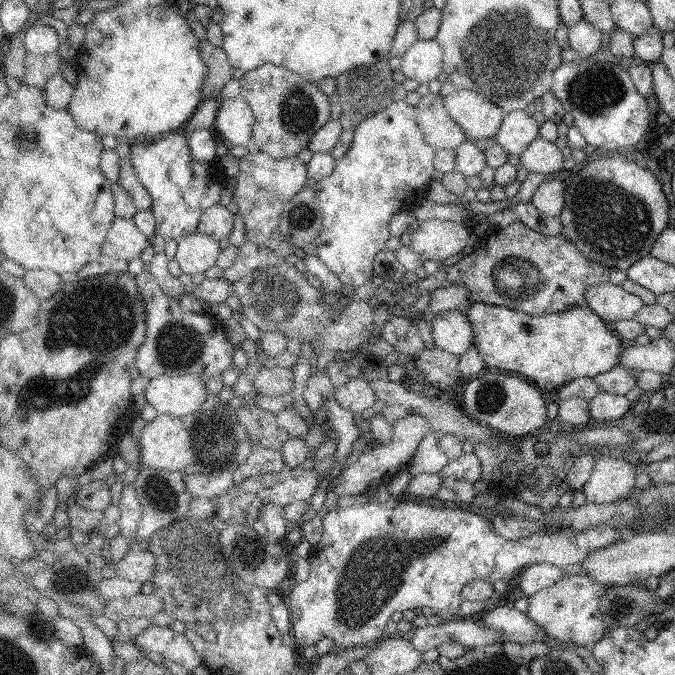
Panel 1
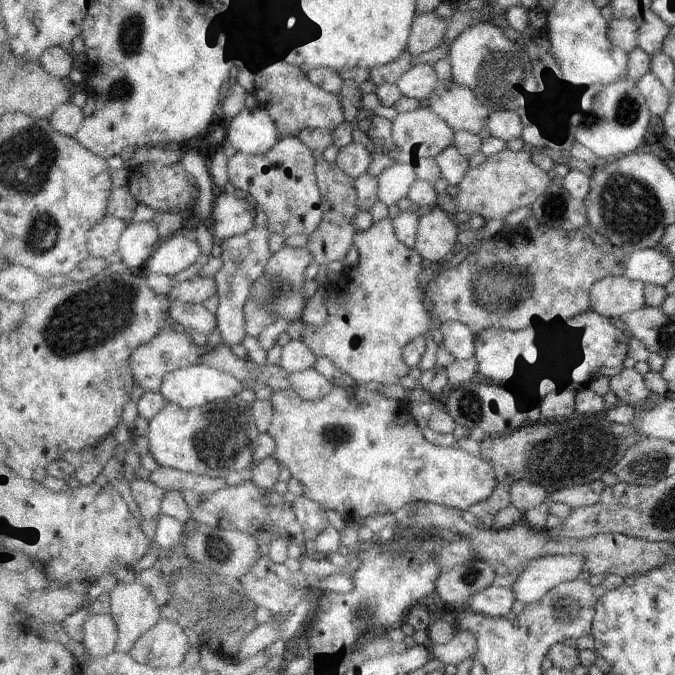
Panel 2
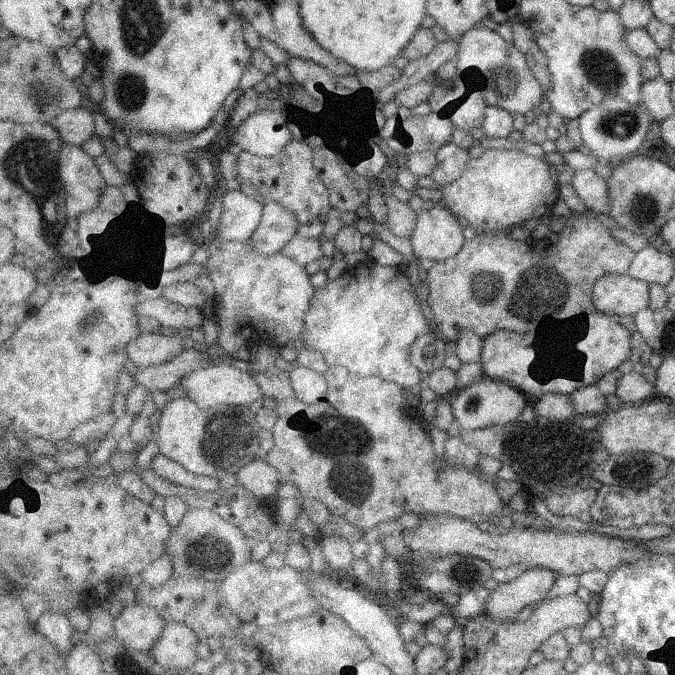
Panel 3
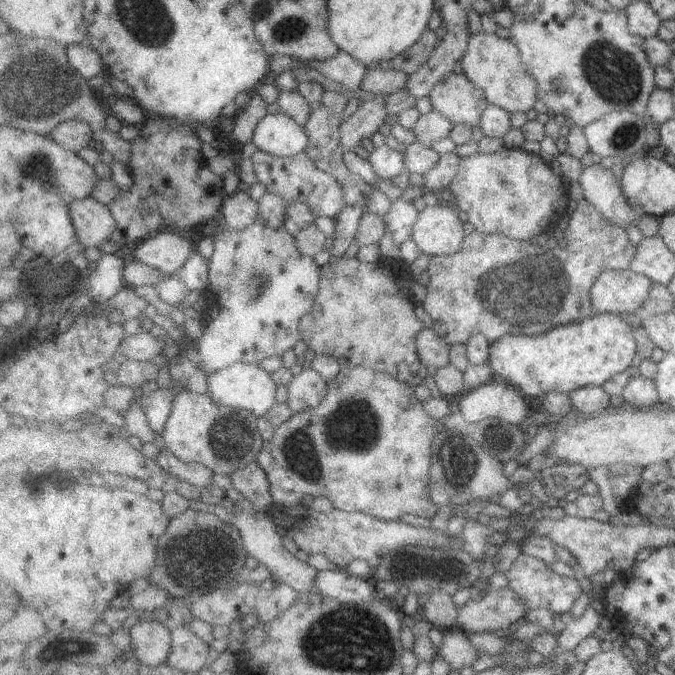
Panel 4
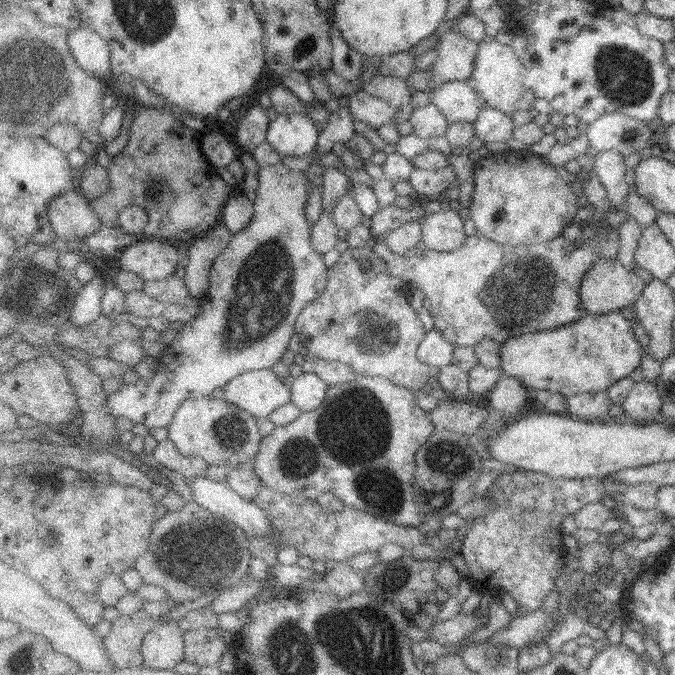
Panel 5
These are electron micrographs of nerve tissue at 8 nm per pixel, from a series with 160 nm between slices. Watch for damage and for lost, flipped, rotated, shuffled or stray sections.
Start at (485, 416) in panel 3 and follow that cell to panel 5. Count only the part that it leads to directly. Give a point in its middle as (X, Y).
(511, 396)

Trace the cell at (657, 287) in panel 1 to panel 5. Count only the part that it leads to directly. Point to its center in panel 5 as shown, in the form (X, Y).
(655, 253)

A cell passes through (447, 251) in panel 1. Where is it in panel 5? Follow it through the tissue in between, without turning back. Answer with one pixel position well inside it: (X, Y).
(444, 232)

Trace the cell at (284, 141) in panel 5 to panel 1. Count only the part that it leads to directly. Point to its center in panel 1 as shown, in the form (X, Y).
(236, 123)

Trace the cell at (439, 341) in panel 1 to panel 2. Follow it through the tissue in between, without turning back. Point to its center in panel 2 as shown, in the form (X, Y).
(461, 342)

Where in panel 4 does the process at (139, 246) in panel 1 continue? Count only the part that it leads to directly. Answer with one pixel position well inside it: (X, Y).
(95, 222)

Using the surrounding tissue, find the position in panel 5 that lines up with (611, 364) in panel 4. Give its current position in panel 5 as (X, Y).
(612, 365)

